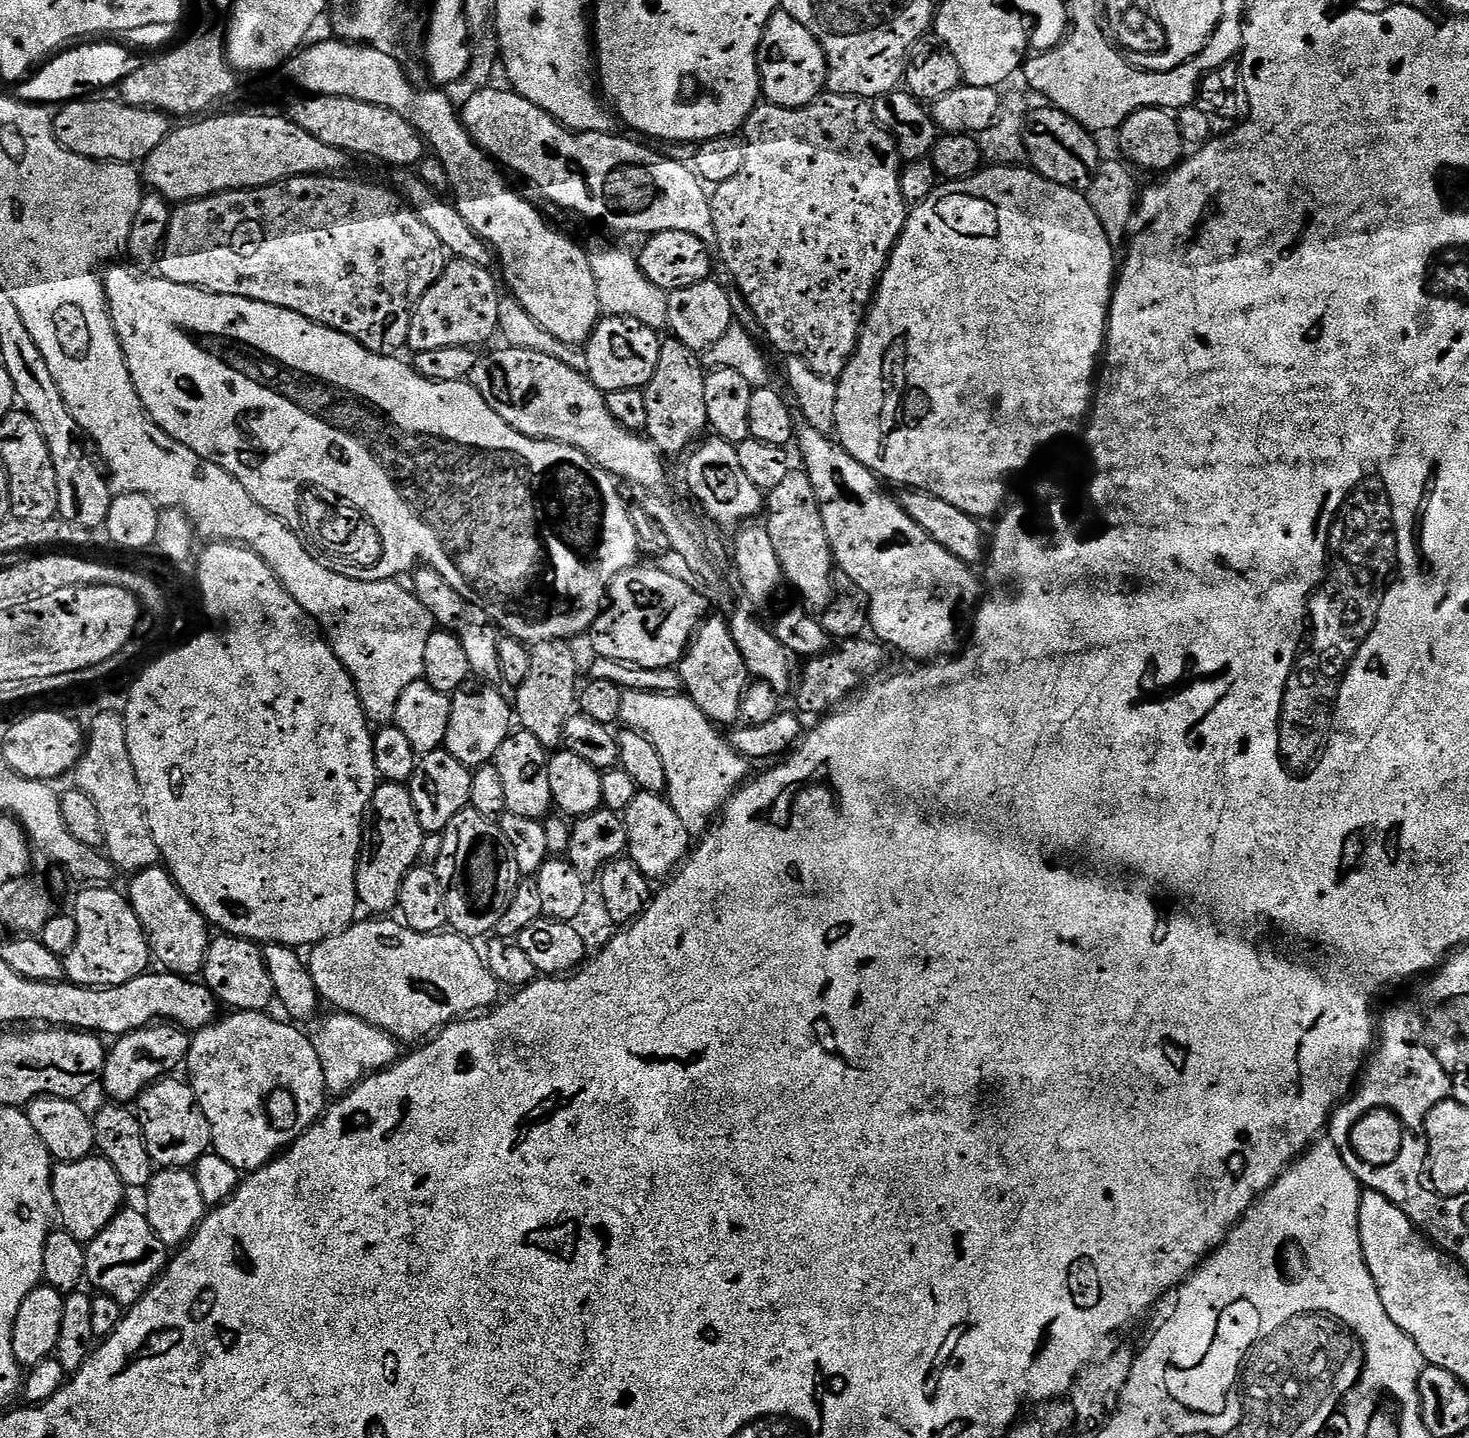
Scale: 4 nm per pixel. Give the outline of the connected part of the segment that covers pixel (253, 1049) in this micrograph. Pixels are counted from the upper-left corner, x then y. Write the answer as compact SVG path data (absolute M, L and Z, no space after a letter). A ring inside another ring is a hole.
M233 1011L228 1017L217 1019L216 1023L200 1029L192 1036L192 1045L188 1051L186 1069L188 1068L187 1079L192 1085L198 1106L202 1106L202 1114L206 1114L206 1122L210 1122L210 1134L212 1135L212 1152L222 1157L230 1166L234 1166L236 1171L244 1174L256 1172L259 1168L265 1168L271 1160L275 1160L281 1152L287 1150L297 1138L308 1128L313 1128L317 1120L324 1115L326 1105L329 1103L330 1096L324 1087L322 1078L322 1062L318 1062L318 1050L314 1050L312 1037L306 1031L299 1032L295 1023L287 1019L275 1020L268 1016L267 1011L262 1012L237 1012Z

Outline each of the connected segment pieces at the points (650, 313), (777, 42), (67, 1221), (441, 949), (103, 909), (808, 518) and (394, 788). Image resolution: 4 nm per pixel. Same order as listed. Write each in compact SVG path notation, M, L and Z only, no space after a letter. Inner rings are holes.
M604 248L589 255L590 268L597 280L598 302L601 313L610 316L638 318L646 326L657 330L668 327L668 293L654 286L640 269L639 259L624 248Z
M783 10L772 15L764 32L758 50L758 70L763 99L783 108L805 108L825 91L828 82L828 60L820 42L798 18Z
M93 1154L69 1164L57 1163L52 1169L52 1193L56 1203L59 1227L85 1246L94 1238L98 1238L98 1234L126 1204L126 1200L124 1200L126 1189L122 1178L118 1178L118 1170L114 1170L114 1166L110 1166L110 1162L106 1162L106 1158L99 1154Z
M357 919L339 936L326 938L307 953L306 963L319 992L319 999L324 1002L329 1000L333 1009L354 1018L362 1018L370 1022L370 1026L383 1028L396 1037L397 1041L412 1046L439 1032L445 1024L454 1024L458 1020L479 1014L501 999L500 981L489 970L488 961L481 949L479 952L469 937L457 936L451 930L416 932L399 919L368 919L372 920Z
M112 886L85 888L88 889L77 898L74 909L79 942L63 957L67 979L87 988L109 988L122 986L130 978L149 971L154 960L152 949L127 895L123 891L115 892Z
M790 470L786 478L766 496L766 527L774 542L778 562L781 563L783 579L800 591L803 607L811 615L820 618L830 607L834 597L834 561L832 547L826 538L826 526L814 494L814 486L808 473Z
M381 783L364 813L364 833L356 867L356 898L372 914L388 914L400 903L406 874L417 867L425 833L414 810L411 791L402 784Z

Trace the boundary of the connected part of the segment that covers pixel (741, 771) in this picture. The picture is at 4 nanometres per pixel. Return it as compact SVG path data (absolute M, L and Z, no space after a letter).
M625 691L620 720L625 729L639 732L661 753L671 746L672 736L676 736L676 772L674 768L674 778L669 779L666 792L673 810L677 812L690 836L692 838L703 836L732 797L732 793L749 779L749 761L740 756L723 735L720 737L716 733L719 732L717 725L708 720L706 714L702 714L702 710L698 710L698 706L694 706L694 702L686 694Z

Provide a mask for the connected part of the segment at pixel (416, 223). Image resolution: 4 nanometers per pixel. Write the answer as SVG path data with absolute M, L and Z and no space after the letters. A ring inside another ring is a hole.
M348 174L295 176L270 186L243 188L241 192L220 192L217 196L189 200L177 208L169 218L168 232L158 257L158 272L164 279L178 282L182 286L201 288L204 292L213 292L219 296L241 296L247 300L285 308L294 314L302 314L302 318L310 318L315 324L333 328L354 338L363 348L379 356L395 356L408 348L412 309L444 273L446 253L442 242L438 242L430 226L422 222L422 218L406 203L399 191L392 186L387 188L384 184L371 184L368 180L351 180Z

